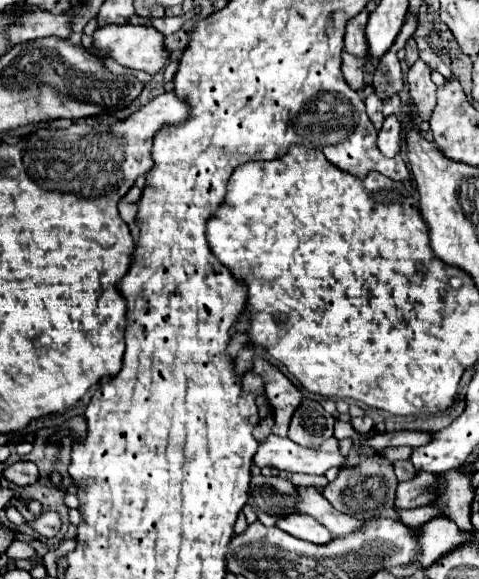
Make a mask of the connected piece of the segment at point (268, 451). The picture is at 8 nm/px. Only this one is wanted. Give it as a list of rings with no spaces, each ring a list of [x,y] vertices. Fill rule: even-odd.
[[[269,436],[267,442],[259,444],[253,462],[263,466],[273,466],[287,472],[305,472],[305,474],[325,474],[331,466],[343,466],[345,460],[339,454],[337,440],[329,438],[319,448],[301,448],[289,438]]]

